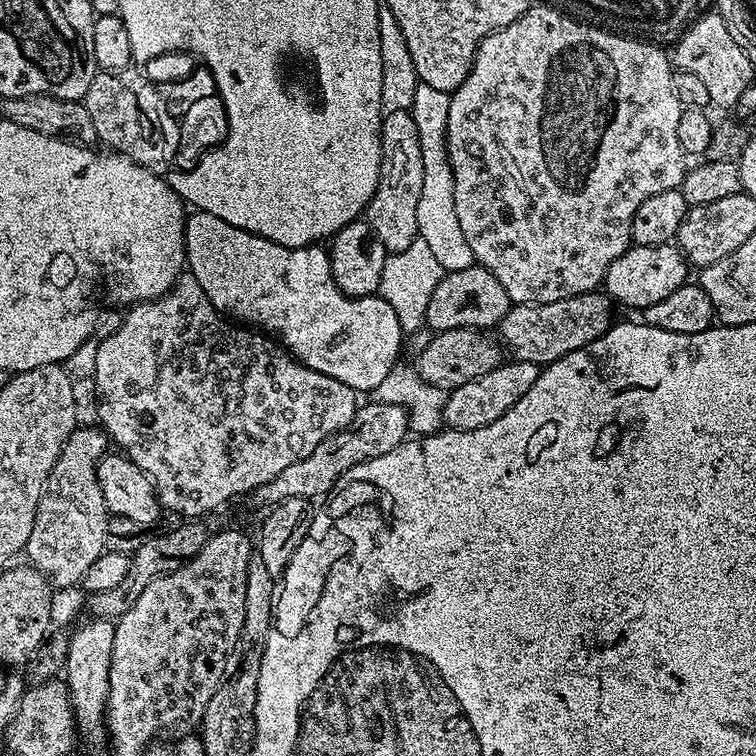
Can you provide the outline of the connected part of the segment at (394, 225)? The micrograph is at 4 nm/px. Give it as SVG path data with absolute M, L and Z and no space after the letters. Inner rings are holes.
M394 110L393 112L384 112L380 121L380 173L378 174L378 186L374 190L374 194L370 198L366 209L366 219L368 224L374 230L374 234L378 238L378 242L382 242L382 246L388 253L400 252L406 250L414 240L421 235L422 221L418 218L418 197L422 194L422 146L418 142L418 126L414 126L414 118L409 110Z

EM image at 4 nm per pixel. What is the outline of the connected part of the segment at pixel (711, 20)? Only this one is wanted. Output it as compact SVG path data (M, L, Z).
M709 12L709 16L701 15L693 19L684 29L675 41L676 53L673 51L670 59L679 71L695 74L705 84L706 94L713 105L716 103L720 108L732 110L735 109L738 98L742 98L742 90L746 90L754 83L754 66L746 50L742 50L742 46L734 42L734 34L719 12Z

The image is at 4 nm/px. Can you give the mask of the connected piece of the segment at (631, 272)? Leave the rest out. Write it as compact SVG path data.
M675 243L662 246L629 246L622 258L614 258L614 262L610 262L602 288L619 305L622 303L628 308L643 310L654 306L654 302L662 302L662 298L674 294L674 290L689 283L688 271L688 260Z

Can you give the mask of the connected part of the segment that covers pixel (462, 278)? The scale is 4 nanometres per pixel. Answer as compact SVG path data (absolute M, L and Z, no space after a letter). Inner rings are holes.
M475 262L469 265L469 268L456 268L453 272L452 269L445 271L438 286L434 287L424 318L424 324L428 328L432 327L433 333L459 328L492 330L502 322L502 318L512 307L513 302L502 287L502 282L498 282L498 278L490 274L490 270Z

